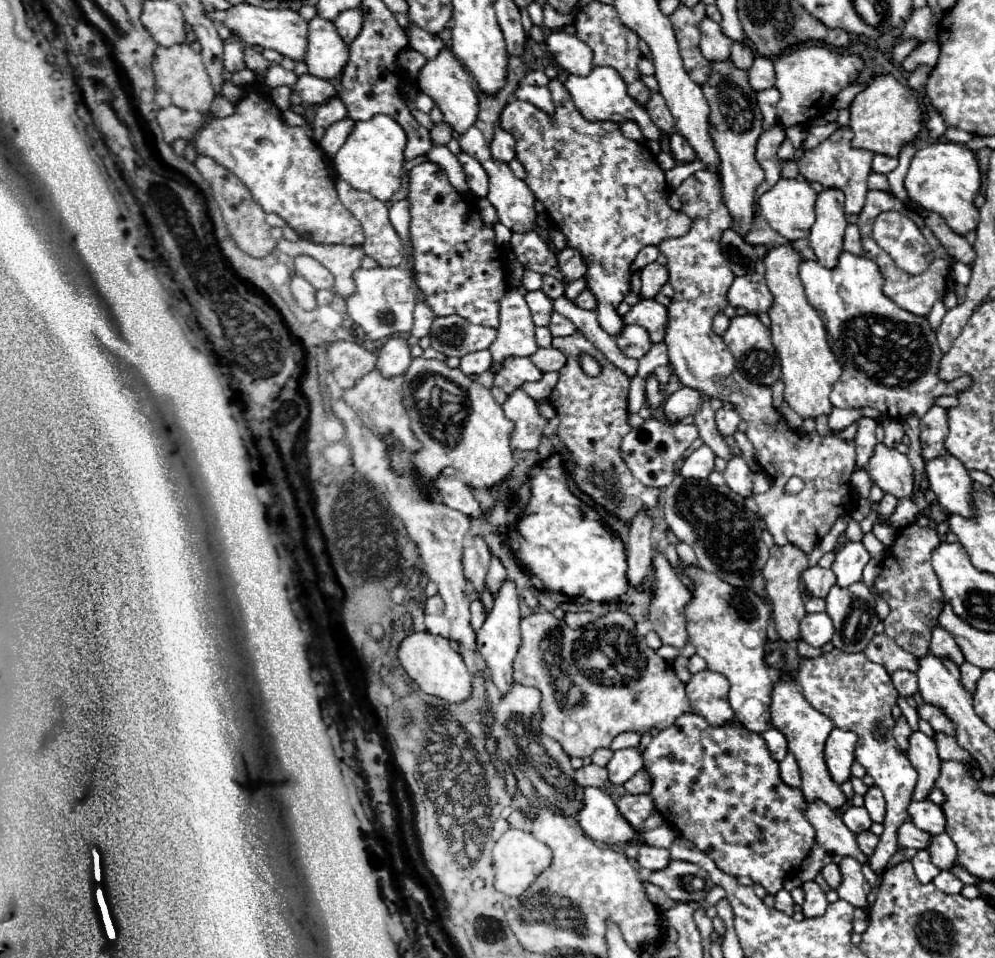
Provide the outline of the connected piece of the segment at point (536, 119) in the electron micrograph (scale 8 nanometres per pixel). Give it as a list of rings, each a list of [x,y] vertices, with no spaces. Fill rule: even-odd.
[[[551,79],[549,91],[555,101],[555,115],[549,117],[541,113],[535,105],[527,101],[513,101],[501,113],[501,127],[509,131],[517,145],[515,157],[525,167],[525,183],[533,191],[535,199],[541,201],[547,209],[549,219],[565,233],[569,247],[581,251],[587,261],[587,279],[589,289],[593,289],[597,297],[597,315],[601,327],[611,335],[619,337],[625,323],[617,313],[617,305],[631,291],[631,265],[637,253],[647,245],[659,245],[663,239],[681,237],[681,233],[689,231],[689,217],[685,213],[677,213],[669,207],[669,187],[665,181],[665,173],[661,171],[655,157],[649,149],[637,141],[627,139],[621,133],[619,123],[613,121],[587,121],[579,109],[573,105],[569,91],[561,81]]]

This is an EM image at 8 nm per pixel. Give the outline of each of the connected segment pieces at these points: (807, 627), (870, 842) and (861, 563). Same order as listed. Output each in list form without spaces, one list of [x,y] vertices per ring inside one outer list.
[[[809,613],[801,621],[801,635],[813,647],[823,647],[833,639],[833,621],[829,621],[827,613]]]
[[[865,831],[865,833],[859,833],[859,835],[857,835],[857,843],[859,843],[859,849],[861,849],[867,857],[871,857],[873,851],[877,849],[879,837],[877,837],[875,833],[871,833],[871,831]]]
[[[849,541],[847,545],[843,545],[831,567],[833,573],[837,575],[837,585],[849,587],[851,583],[857,583],[863,575],[865,565],[869,563],[869,559],[871,559],[871,555],[861,541],[857,541],[857,543]]]

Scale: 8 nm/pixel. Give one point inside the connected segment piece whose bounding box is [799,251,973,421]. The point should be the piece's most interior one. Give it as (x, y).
(890, 358)

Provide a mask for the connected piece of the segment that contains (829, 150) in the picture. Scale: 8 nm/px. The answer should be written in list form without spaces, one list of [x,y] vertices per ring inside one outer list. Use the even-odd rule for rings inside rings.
[[[841,127],[837,129],[829,139],[825,139],[821,145],[807,149],[805,155],[797,161],[799,165],[799,173],[813,183],[821,183],[827,189],[839,189],[845,195],[845,213],[847,215],[859,215],[863,205],[865,205],[865,197],[867,197],[867,177],[871,175],[871,161],[873,155],[869,151],[863,149],[853,149],[851,147],[851,139],[853,139],[853,131],[849,127]]]

